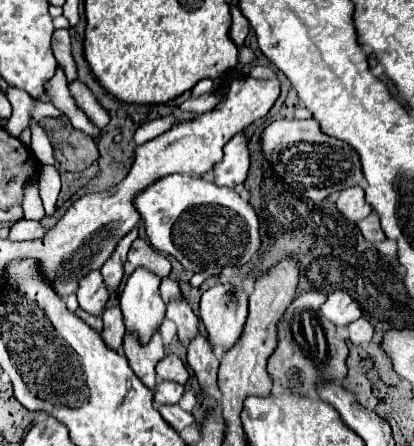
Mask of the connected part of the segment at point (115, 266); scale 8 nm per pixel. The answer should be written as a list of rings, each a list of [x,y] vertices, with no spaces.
[[[134,228],[130,234],[126,234],[126,236],[118,242],[114,254],[112,254],[112,256],[108,258],[108,262],[100,268],[102,278],[104,278],[104,284],[106,284],[106,288],[108,288],[110,294],[114,294],[114,292],[118,290],[120,282],[122,282],[124,264],[126,264],[126,254],[128,254],[128,248],[130,248],[130,244],[134,242],[136,236],[138,236],[138,230]]]

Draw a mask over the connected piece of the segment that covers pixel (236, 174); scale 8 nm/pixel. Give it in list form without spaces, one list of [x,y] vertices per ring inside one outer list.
[[[238,134],[224,146],[222,160],[214,164],[212,168],[214,182],[218,186],[234,188],[246,180],[248,166],[250,166],[250,158],[248,158],[248,148],[246,148],[246,138],[244,134]]]

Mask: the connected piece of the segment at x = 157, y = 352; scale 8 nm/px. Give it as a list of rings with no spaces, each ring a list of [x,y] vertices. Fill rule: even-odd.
[[[156,332],[152,336],[152,340],[146,346],[140,346],[136,336],[126,334],[124,336],[124,354],[128,358],[130,368],[134,370],[134,374],[142,380],[144,386],[148,386],[152,392],[156,390],[156,364],[164,358],[164,348],[162,348],[162,338]]]

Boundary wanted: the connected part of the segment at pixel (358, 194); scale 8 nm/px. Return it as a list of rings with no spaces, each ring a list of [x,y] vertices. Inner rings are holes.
[[[360,186],[342,190],[340,198],[336,202],[336,208],[346,220],[352,220],[352,222],[366,218],[372,212],[370,204],[366,204],[366,200],[364,200],[364,190]]]

